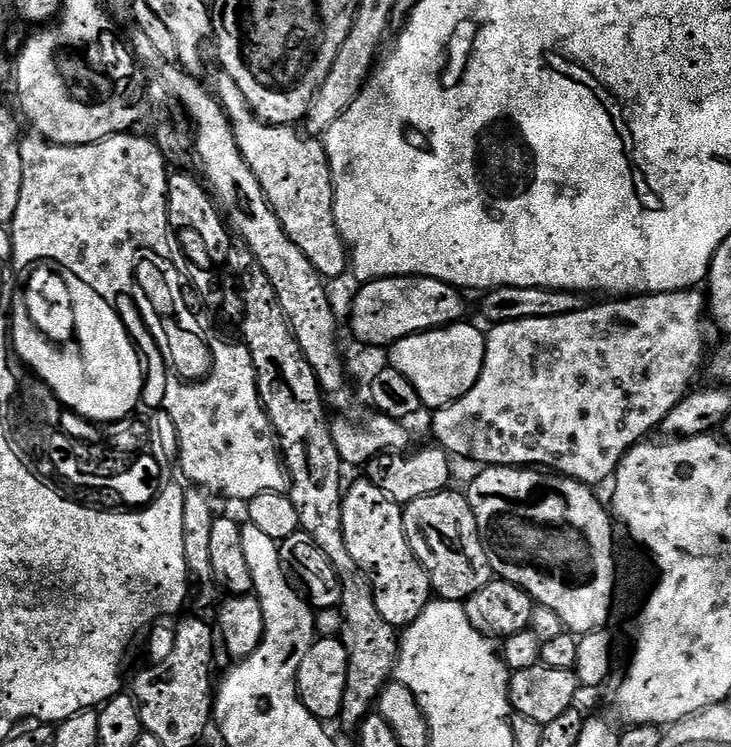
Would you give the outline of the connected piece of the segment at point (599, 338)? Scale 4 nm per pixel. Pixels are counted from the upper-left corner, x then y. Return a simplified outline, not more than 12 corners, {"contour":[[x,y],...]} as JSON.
{"contour":[[700,290],[497,324],[431,413],[480,466],[611,481],[705,367]]}

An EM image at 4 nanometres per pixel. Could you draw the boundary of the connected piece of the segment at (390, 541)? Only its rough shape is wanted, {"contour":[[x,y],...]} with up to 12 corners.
{"contour":[[367,478],[347,485],[346,550],[398,630],[434,593],[401,505]]}

